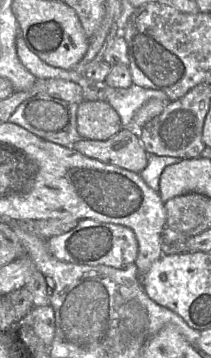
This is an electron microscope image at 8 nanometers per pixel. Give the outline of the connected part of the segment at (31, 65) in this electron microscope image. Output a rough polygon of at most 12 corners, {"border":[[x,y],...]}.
{"border":[[21,35],[16,50],[37,79],[90,80],[74,70],[46,64],[29,50]]}

